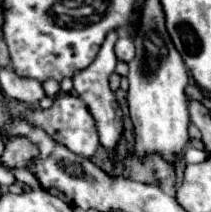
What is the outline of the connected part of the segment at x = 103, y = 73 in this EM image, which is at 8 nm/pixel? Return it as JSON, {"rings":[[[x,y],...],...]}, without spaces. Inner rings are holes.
{"rings":[[[110,31],[102,43],[102,49],[98,53],[98,57],[94,59],[94,63],[82,71],[78,71],[74,75],[74,91],[76,95],[88,105],[92,117],[96,119],[96,127],[98,127],[98,133],[100,133],[100,145],[106,149],[108,157],[114,159],[114,153],[116,153],[116,145],[120,141],[120,135],[122,135],[122,109],[114,97],[114,93],[110,91],[108,87],[108,77],[114,73],[114,67],[116,67],[116,53],[114,53],[114,43],[118,39],[118,31]]]}

